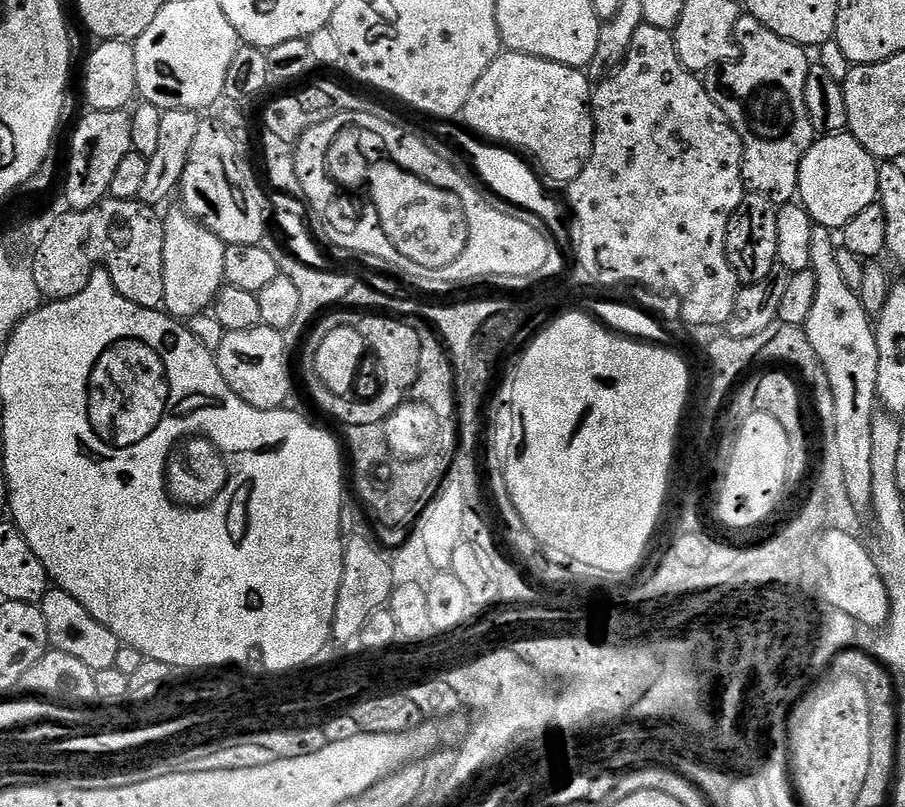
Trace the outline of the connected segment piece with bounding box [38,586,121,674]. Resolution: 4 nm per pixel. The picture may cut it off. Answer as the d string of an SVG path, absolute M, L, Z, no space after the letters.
M52 586L40 600L38 607L42 618L46 618L48 642L55 651L80 659L97 674L113 671L115 658L121 648L120 639L106 626L102 626L102 622L98 622L98 618L94 618L94 614L90 614L90 610L82 606L82 602L78 602L78 598L70 598L66 590Z

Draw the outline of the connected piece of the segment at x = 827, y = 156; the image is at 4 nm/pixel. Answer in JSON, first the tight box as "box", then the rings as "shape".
{"box":[799,134,878,230],"shape":[[[851,134],[820,136],[802,158],[799,203],[819,227],[842,230],[866,206],[877,203],[878,161]]]}

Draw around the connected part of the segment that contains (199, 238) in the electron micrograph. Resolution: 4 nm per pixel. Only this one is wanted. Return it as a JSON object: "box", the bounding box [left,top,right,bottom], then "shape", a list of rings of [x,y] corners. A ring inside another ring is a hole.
{"box":[162,206,226,322],"shape":[[[176,206],[169,216],[163,217],[162,282],[164,283],[163,311],[169,316],[187,322],[192,316],[207,313],[215,305],[216,296],[225,287],[222,261],[226,258],[224,241],[219,240],[206,226],[202,226]]]}

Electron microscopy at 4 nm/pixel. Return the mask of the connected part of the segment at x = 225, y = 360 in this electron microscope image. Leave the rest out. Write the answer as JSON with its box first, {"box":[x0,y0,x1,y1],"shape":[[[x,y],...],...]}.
{"box":[214,328,292,410],"shape":[[[251,328],[225,332],[222,344],[214,353],[218,370],[226,378],[226,386],[250,406],[258,410],[274,410],[285,407],[292,392],[292,368],[288,365],[290,349],[284,341],[284,333],[273,328]]]}

